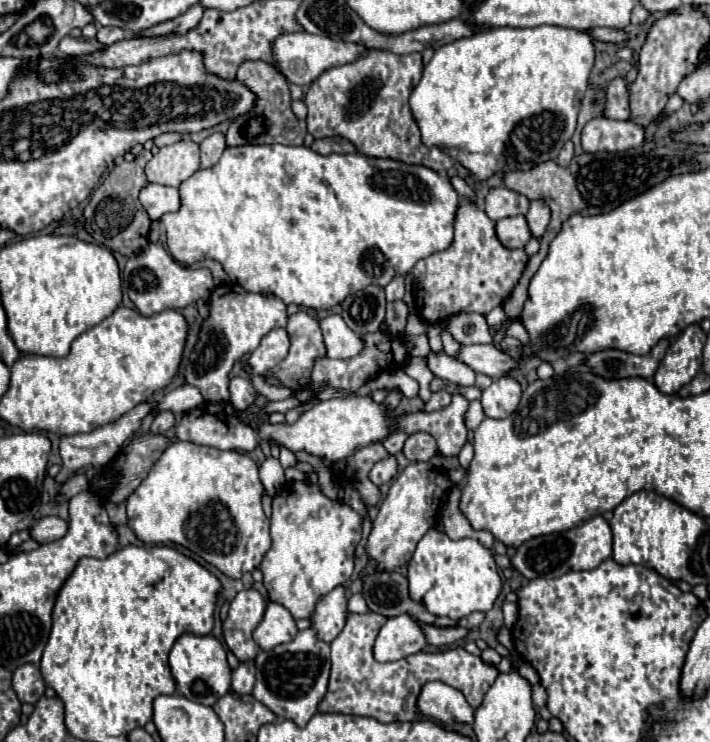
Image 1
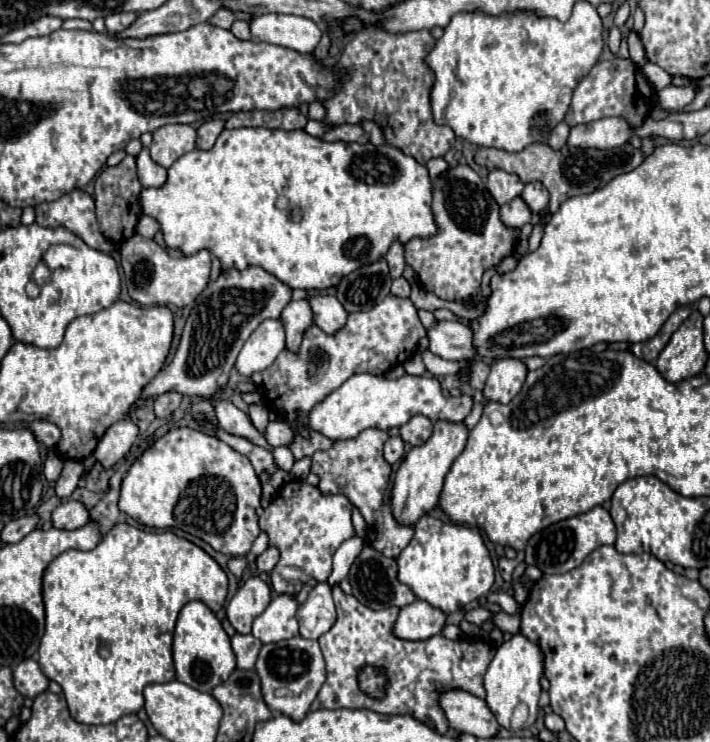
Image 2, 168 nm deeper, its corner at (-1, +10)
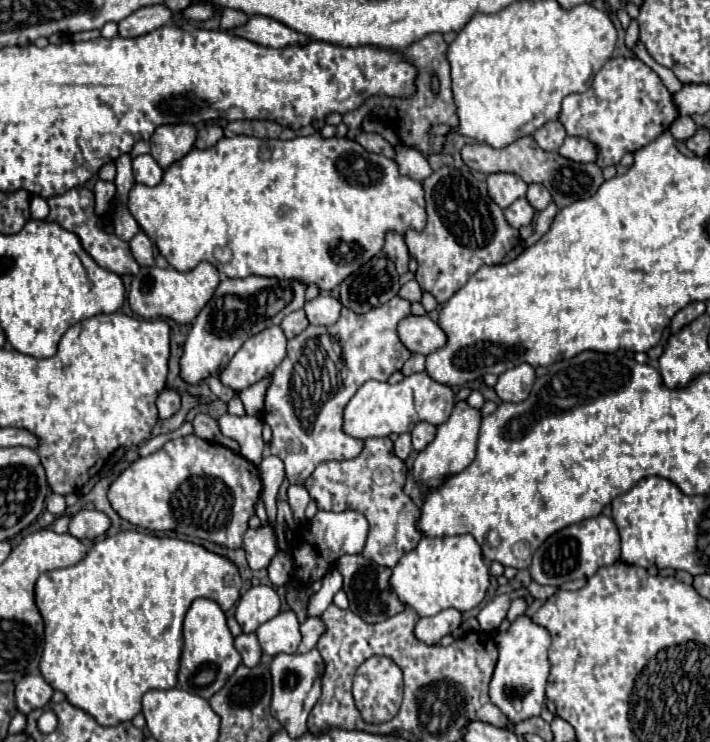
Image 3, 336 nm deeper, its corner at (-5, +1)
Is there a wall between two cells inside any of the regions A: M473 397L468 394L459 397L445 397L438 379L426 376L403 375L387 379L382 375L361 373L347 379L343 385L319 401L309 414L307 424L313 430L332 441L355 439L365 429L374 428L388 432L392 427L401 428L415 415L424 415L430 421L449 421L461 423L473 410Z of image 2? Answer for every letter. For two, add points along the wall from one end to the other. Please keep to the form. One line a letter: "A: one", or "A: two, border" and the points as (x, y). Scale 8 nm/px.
A: one

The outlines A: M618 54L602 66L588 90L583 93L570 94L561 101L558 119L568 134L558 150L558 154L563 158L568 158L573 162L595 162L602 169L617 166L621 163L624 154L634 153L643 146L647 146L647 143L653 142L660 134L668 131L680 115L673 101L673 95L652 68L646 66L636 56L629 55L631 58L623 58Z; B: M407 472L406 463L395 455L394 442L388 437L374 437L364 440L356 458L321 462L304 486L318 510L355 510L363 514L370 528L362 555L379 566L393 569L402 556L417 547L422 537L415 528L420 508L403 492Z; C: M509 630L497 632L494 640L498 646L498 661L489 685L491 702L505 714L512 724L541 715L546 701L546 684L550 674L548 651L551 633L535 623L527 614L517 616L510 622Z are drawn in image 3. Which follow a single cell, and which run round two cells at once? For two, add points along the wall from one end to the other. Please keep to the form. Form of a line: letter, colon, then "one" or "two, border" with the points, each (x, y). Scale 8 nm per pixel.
A: two, border (568, 135), (577, 135), (588, 139), (594, 145), (596, 151), (595, 161)
B: one
C: one

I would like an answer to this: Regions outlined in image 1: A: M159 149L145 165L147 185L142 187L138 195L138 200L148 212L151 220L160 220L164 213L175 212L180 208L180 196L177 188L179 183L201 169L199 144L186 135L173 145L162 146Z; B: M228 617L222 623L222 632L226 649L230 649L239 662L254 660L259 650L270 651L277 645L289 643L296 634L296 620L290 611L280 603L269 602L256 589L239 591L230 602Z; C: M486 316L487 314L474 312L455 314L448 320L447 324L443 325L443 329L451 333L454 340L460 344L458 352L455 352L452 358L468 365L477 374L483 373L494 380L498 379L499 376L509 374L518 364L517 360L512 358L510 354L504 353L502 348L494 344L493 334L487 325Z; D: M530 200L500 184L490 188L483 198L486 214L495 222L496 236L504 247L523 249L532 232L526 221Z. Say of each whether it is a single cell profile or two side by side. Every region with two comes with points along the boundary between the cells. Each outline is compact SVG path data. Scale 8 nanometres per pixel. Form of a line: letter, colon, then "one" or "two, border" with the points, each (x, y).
A: two, border (147, 182), (156, 182), (176, 187)
B: two, border (268, 601), (261, 619), (252, 632), (252, 638), (259, 649)
C: two, border (492, 342), (476, 342), (460, 344)
D: two, border (524, 216), (522, 214), (515, 214), (500, 218), (495, 222)

